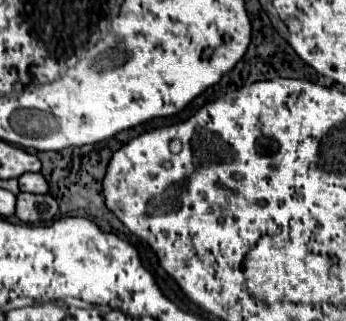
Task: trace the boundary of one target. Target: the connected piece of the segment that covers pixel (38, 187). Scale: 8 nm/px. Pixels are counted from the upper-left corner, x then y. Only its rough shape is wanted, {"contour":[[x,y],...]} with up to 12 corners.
{"contour":[[22,174],[20,192],[48,192],[42,174]]}

